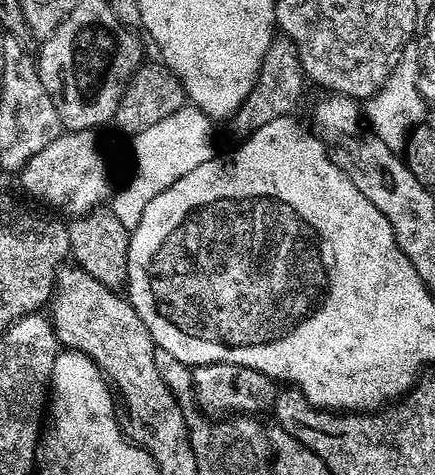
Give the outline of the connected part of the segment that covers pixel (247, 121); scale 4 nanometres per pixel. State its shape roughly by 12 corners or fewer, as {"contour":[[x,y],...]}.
{"contour":[[274,37],[247,100],[240,136],[290,117],[307,86],[292,42]]}

